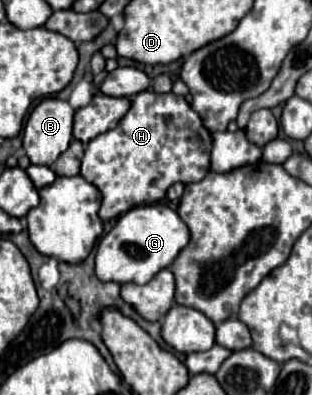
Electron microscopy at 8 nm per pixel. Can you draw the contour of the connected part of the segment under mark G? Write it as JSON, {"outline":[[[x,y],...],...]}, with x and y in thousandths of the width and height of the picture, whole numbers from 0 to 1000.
{"outline":[[[522,514],[426,524],[394,539],[369,575],[317,610],[304,646],[304,691],[324,711],[465,722],[516,681],[542,676],[574,635],[606,615],[606,580],[580,549]]]}

